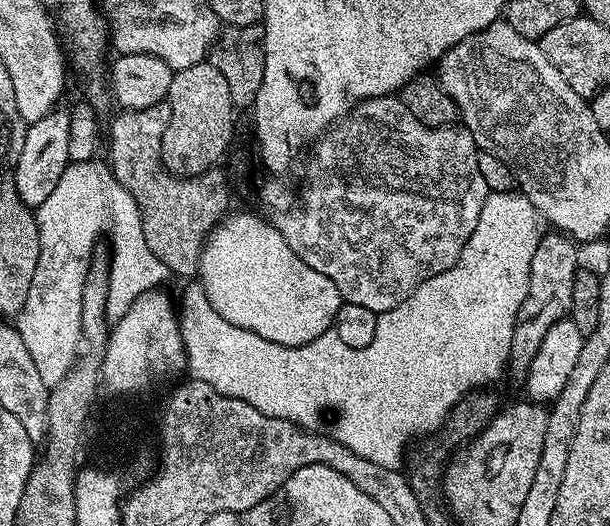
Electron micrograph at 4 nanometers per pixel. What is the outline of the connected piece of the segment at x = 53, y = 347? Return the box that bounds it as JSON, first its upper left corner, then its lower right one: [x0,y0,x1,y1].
[16,158,130,389]

